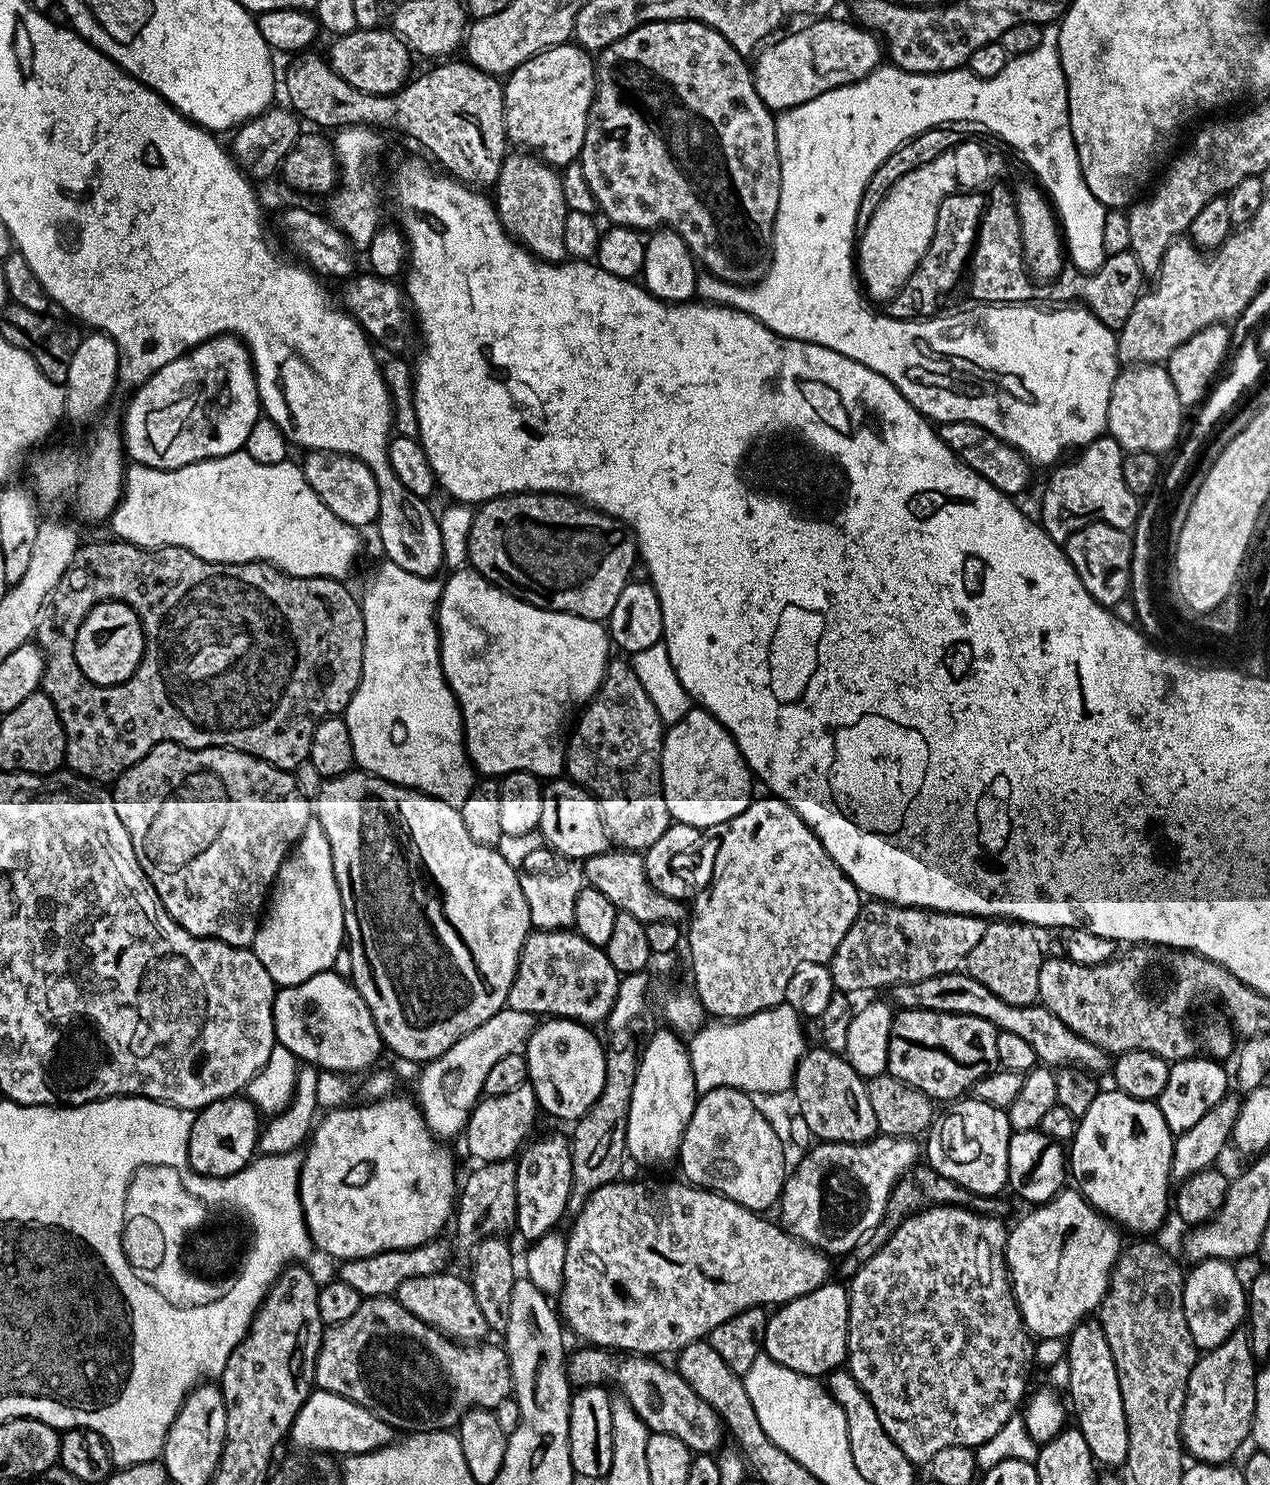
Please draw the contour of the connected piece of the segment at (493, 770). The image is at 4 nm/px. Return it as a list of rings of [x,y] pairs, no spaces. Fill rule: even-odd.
[[[468,566],[453,571],[451,575],[448,581],[446,579],[443,581],[440,604],[436,608],[436,622],[440,629],[440,661],[446,682],[456,695],[460,716],[464,720],[464,742],[473,769],[479,775],[481,772],[484,776],[496,776],[495,778],[503,778],[509,772],[530,772],[537,778],[559,777],[566,768],[566,737],[569,735],[570,725],[578,710],[583,709],[595,696],[600,683],[604,681],[604,673],[608,671],[610,637],[607,627],[601,621],[587,620],[569,612],[536,608],[533,604],[527,604],[525,600],[519,600],[516,596],[503,592],[501,588],[494,586],[486,578],[482,578],[482,574],[473,572]]]

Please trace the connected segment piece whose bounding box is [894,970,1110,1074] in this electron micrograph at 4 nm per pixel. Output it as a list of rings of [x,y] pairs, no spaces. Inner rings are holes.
[[[966,970],[934,974],[934,978],[926,978],[922,982],[897,984],[894,988],[895,992],[896,1002],[894,1001],[894,1004],[900,1010],[925,1008],[942,1014],[962,1014],[974,1018],[986,1018],[997,1030],[1018,1034],[1022,1042],[1030,1042],[1030,1046],[1034,1046],[1036,1059],[1041,1065],[1073,1065],[1091,1074],[1109,1071],[1109,1053],[1094,1046],[1094,1042],[1086,1042],[1086,1038],[1074,1034],[1074,1030],[1070,1030],[1070,1026],[1066,1026],[1062,1018],[1054,1018],[1054,1014],[1050,1014],[1050,1010],[1043,1004],[1037,1002],[1026,1006],[1010,1006],[1010,1002],[1002,1002],[998,994],[986,990],[986,986],[982,986],[982,982],[978,982],[978,978],[974,978]]]

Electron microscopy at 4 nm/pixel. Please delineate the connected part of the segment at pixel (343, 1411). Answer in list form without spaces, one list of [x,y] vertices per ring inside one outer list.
[[[313,1390],[309,1392],[302,1410],[292,1419],[290,1441],[293,1449],[308,1454],[331,1454],[336,1458],[347,1458],[373,1452],[393,1443],[394,1430],[378,1414],[366,1406],[358,1406],[350,1398],[342,1398],[333,1392]]]

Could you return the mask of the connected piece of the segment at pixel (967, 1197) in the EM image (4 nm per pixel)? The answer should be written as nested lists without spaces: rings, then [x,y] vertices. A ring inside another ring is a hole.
[[[917,1162],[905,1170],[892,1187],[892,1193],[886,1202],[886,1210],[882,1214],[878,1226],[874,1226],[874,1230],[869,1232],[867,1237],[861,1240],[855,1248],[839,1257],[838,1272],[841,1272],[845,1278],[856,1276],[861,1266],[870,1262],[870,1258],[874,1258],[874,1254],[878,1254],[878,1250],[882,1250],[882,1246],[886,1246],[886,1242],[890,1242],[894,1230],[898,1230],[898,1226],[902,1226],[902,1222],[906,1222],[906,1218],[910,1218],[916,1212],[922,1212],[926,1208],[937,1208],[943,1204],[959,1204],[962,1208],[970,1208],[972,1211],[982,1212],[986,1216],[1004,1218],[1007,1217],[1008,1212],[1008,1204],[1004,1199],[1003,1195],[977,1196],[970,1189],[963,1188],[958,1182],[938,1174],[938,1170],[931,1168],[927,1162]]]

